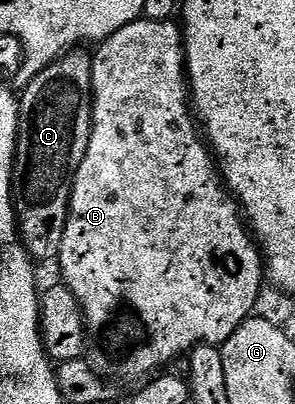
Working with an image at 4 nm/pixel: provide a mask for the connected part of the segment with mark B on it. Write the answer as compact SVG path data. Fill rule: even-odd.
M142 16L142 17L140 17L140 18L138 18L138 19L137 19L137 21L135 21L135 22L132 22L132 23L131 23L131 24L127 24L127 28L119 28L119 32L115 32L115 33L114 33L114 34L112 34L112 36L111 36L111 37L110 37L110 38L106 38L106 39L105 39L105 41L104 41L104 42L102 42L102 43L100 43L100 45L98 45L98 46L97 46L97 47L96 47L96 50L95 50L95 53L94 53L94 54L93 54L93 55L92 55L92 59L93 59L93 123L92 123L92 124L91 124L91 136L90 136L90 137L89 137L89 143L88 143L88 144L87 144L87 156L83 156L83 164L79 164L79 172L78 172L78 173L77 173L77 175L76 175L76 176L75 176L75 180L74 180L74 181L73 181L73 191L72 191L72 192L71 192L71 196L70 196L70 197L69 197L69 215L68 215L68 216L67 216L67 224L66 224L66 225L65 225L65 231L64 231L64 232L63 232L63 244L62 244L62 245L61 245L61 252L60 252L60 255L59 255L59 263L60 263L60 262L61 262L61 278L60 278L60 281L61 281L61 282L62 282L62 283L63 283L63 284L64 284L64 285L65 285L65 287L67 287L67 289L68 289L68 290L70 290L70 292L71 292L71 293L73 293L73 295L74 295L74 296L75 296L75 300L76 300L76 301L77 301L77 302L78 302L78 304L80 304L80 306L81 306L81 314L82 314L82 315L83 315L83 316L84 316L84 317L85 317L85 333L86 333L86 335L87 335L87 338L88 338L88 341L89 341L89 342L90 342L90 343L91 343L91 345L90 345L90 346L89 346L89 347L88 347L88 350L87 350L87 361L88 361L88 363L89 363L89 365L90 365L90 366L92 366L92 367L93 367L93 369L94 369L94 370L96 370L96 371L97 371L97 373L98 373L98 374L100 374L100 375L101 375L101 377L102 377L102 378L104 378L104 379L106 379L106 380L116 380L116 381L117 381L117 382L118 382L118 383L121 383L121 382L133 382L133 381L135 381L135 380L136 380L136 378L141 378L141 377L143 377L143 376L144 376L144 374L147 374L147 375L146 375L146 376L149 376L149 375L152 375L152 374L153 374L153 373L154 373L154 372L157 372L157 371L160 371L160 370L161 370L161 369L162 369L162 368L165 368L165 367L161 367L161 368L160 368L160 366L165 366L165 365L167 365L167 364L168 364L168 362L173 362L173 361L175 361L175 360L176 360L176 358L177 358L177 357L179 357L179 356L180 356L180 354L182 354L182 356L185 356L185 355L188 355L188 354L189 354L189 353L190 353L190 351L192 351L192 349L193 349L193 347L195 347L195 346L199 346L199 345L202 345L202 344L204 344L204 345L207 345L207 346L215 346L215 347L220 347L220 346L221 346L221 345L222 345L222 344L223 344L223 343L225 343L225 341L226 341L226 340L228 340L228 339L229 339L229 338L230 338L230 337L231 337L231 335L233 335L233 334L234 334L234 333L235 333L235 331L236 331L236 330L237 330L237 328L238 328L238 326L240 326L240 325L241 325L241 323L242 323L242 322L244 322L244 321L245 321L245 319L246 319L246 318L248 318L248 317L250 317L250 315L252 315L252 313L253 313L253 305L254 305L254 304L255 304L255 302L256 302L256 298L257 298L257 297L259 297L259 295L260 295L260 292L261 292L261 290L262 290L262 287L263 287L263 255L262 255L262 253L261 253L261 251L260 251L260 249L259 249L259 247L258 247L258 245L257 245L257 243L256 243L256 241L254 241L254 239L253 239L253 238L252 238L252 237L251 237L251 231L250 231L250 229L249 229L249 227L248 227L248 225L247 225L247 222L246 222L246 219L245 219L245 218L244 218L244 217L243 217L243 214L242 214L242 211L241 211L241 210L240 210L240 209L239 209L239 203L238 203L238 201L237 201L237 199L236 199L236 198L234 198L234 197L233 197L233 195L232 195L232 194L230 194L230 193L229 193L229 191L228 191L228 189L227 189L227 187L226 187L226 185L225 185L225 183L224 183L224 181L223 181L223 179L222 179L222 176L221 176L221 172L220 172L220 170L218 170L218 169L217 169L217 164L216 164L216 161L215 161L215 159L214 159L214 157L213 157L213 155L212 155L212 153L211 153L211 151L210 151L210 149L209 149L209 147L208 147L208 145L207 145L207 143L206 143L206 141L205 141L205 139L204 139L204 137L203 137L203 134L202 134L202 131L201 131L201 130L200 130L200 129L199 129L199 123L198 123L198 121L197 121L197 119L196 119L196 117L195 117L195 115L194 115L194 112L193 112L193 108L192 108L192 105L191 105L191 95L190 95L190 92L189 92L189 88L188 88L188 85L187 85L187 71L186 71L186 68L185 68L185 39L184 39L184 37L183 37L183 30L182 30L182 27L181 27L181 26L180 26L180 25L178 25L178 23L177 23L177 22L176 22L176 21L173 21L173 20L166 20L166 21L163 21L163 22L152 22L152 21L151 21L151 20L147 20L147 19L146 19L146 18L145 18L145 17L143 17L143 16Z

